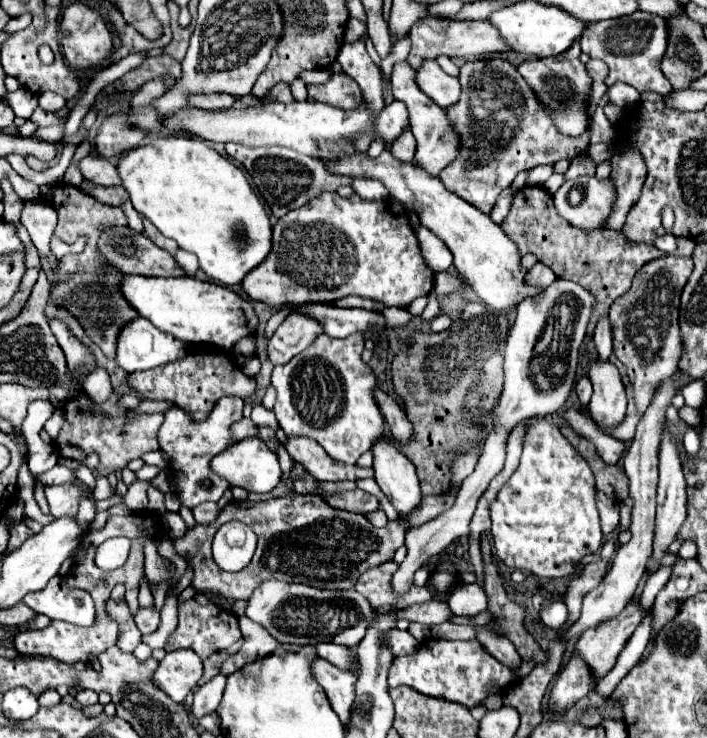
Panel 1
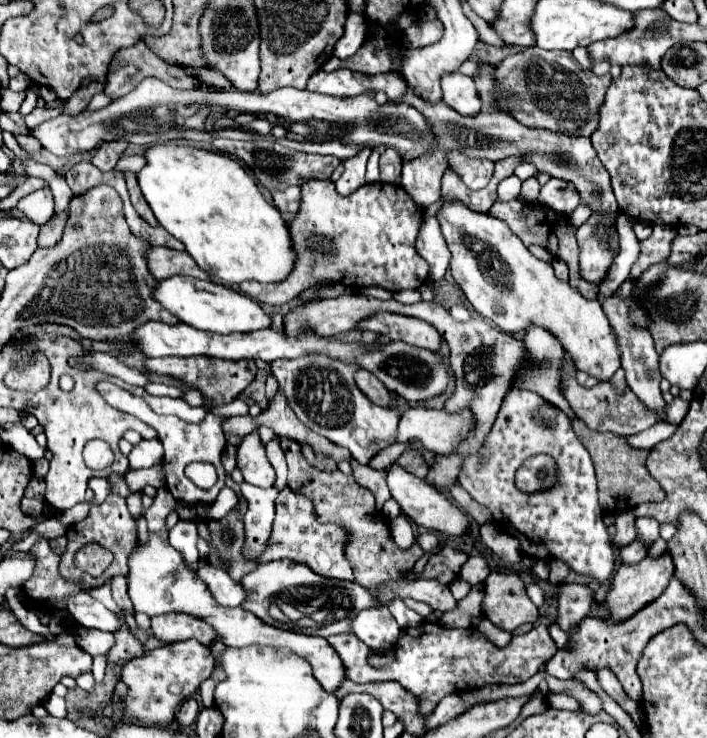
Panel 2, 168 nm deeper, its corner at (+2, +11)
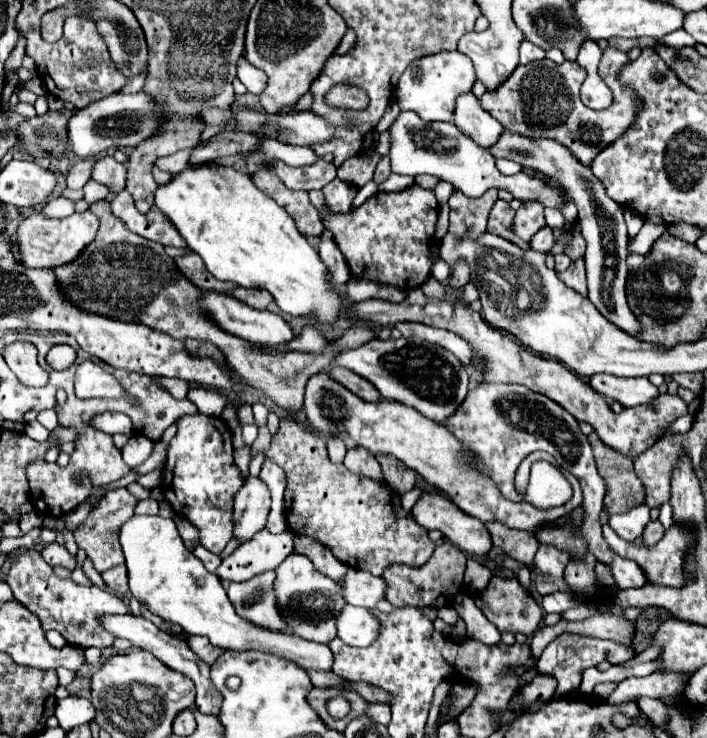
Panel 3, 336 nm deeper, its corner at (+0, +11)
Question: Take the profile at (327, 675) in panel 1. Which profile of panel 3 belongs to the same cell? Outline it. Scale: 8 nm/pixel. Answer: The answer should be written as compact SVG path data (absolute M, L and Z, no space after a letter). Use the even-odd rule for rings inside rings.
M131 517L119 531L119 543L129 571L131 595L149 607L151 613L169 623L181 625L187 635L205 635L213 645L227 649L257 649L289 659L305 669L329 671L333 653L327 645L301 639L293 633L273 633L241 619L217 575L209 573L205 565L183 545L173 519L163 517Z

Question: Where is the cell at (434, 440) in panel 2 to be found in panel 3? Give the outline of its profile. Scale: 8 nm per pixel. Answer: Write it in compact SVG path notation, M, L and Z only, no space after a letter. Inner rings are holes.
M479 383L475 389L469 391L467 399L453 413L453 417L449 417L447 429L455 437L459 437L459 441L463 441L467 447L475 449L483 471L495 479L501 493L511 501L521 501L521 495L515 491L515 471L531 451L543 449L549 455L553 455L555 461L563 465L567 471L575 471L575 477L579 479L585 495L585 523L579 529L579 535L589 543L589 551L597 557L597 561L611 567L611 573L619 589L643 587L649 583L645 581L645 573L641 573L641 567L635 561L613 555L609 545L601 537L599 513L603 509L605 481L597 473L591 445L587 437L581 433L577 419L565 409L561 409L561 405L555 405L555 401L551 401L549 397L533 393L523 385Z

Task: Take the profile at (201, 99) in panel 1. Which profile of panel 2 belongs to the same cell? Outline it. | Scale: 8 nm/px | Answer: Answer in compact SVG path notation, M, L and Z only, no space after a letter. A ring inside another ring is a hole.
M139 41L137 45L129 47L129 49L121 49L115 57L113 57L113 63L111 63L111 69L109 69L109 75L107 75L107 87L105 87L105 93L111 97L111 99L119 99L123 95L127 95L135 85L141 83L141 79L145 77L157 77L161 81L165 81L167 85L171 87L177 87L177 89L209 89L211 85L203 83L201 79L195 79L191 77L189 73L185 73L183 67L177 67L177 65L171 65L167 61L163 61L161 57L157 57L151 49L147 49L147 45L143 41Z

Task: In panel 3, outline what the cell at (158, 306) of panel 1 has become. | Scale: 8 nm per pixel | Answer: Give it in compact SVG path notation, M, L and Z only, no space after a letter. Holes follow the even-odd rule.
M203 291L201 293L201 303L203 303L203 309L207 311L207 315L227 333L235 335L235 337L241 337L245 341L251 341L251 343L261 343L261 345L281 345L281 343L289 343L293 341L295 333L291 329L291 325L277 313L271 313L271 311L257 311L257 309L251 309L247 305L243 305L241 301L237 301L235 297L231 295L225 295L225 293L215 293L215 291Z

